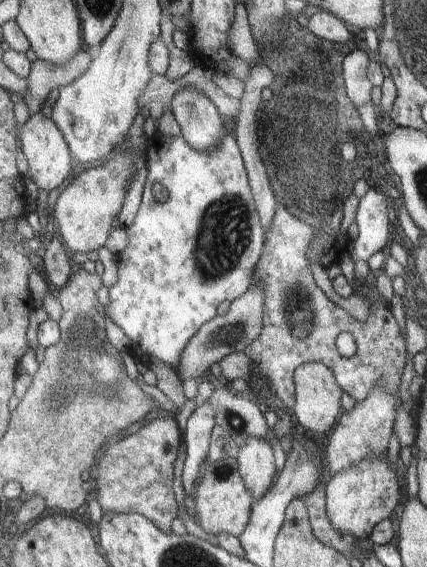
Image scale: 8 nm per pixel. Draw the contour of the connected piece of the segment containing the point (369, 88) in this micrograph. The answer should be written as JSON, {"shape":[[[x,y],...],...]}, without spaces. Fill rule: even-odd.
{"shape":[[[356,50],[345,59],[343,65],[343,76],[347,83],[347,91],[351,100],[358,106],[366,105],[366,103],[374,103],[373,91],[374,83],[369,76],[369,67],[372,59],[368,57],[368,52],[364,50]]]}

